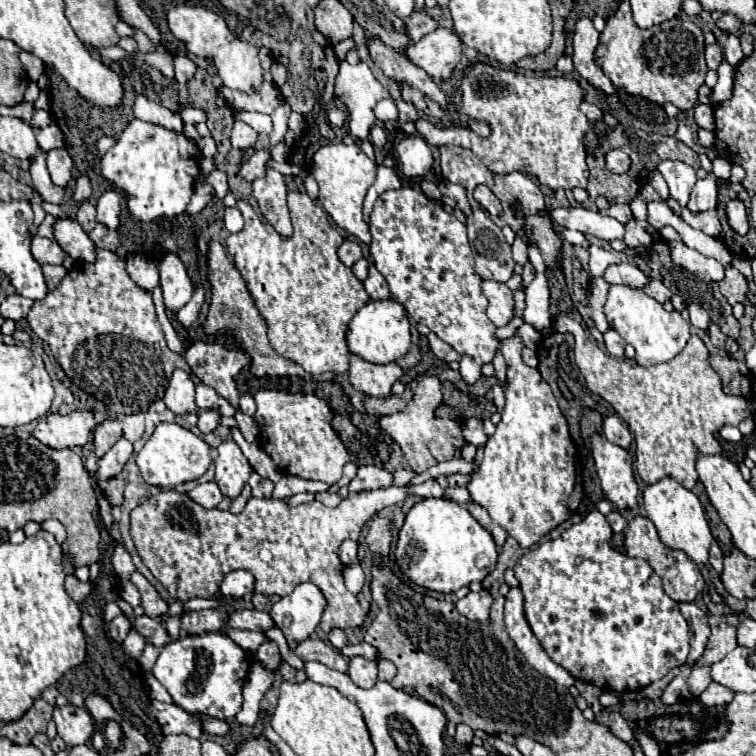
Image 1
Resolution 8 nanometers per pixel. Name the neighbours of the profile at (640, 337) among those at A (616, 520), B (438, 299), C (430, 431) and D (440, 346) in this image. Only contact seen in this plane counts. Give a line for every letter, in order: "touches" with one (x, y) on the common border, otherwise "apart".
A: apart
B: apart
C: apart
D: apart

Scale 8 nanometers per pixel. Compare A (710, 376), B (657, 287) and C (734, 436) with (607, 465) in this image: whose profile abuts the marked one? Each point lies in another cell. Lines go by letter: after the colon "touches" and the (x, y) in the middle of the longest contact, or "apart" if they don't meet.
A: touches (633, 462)
B: apart
C: apart

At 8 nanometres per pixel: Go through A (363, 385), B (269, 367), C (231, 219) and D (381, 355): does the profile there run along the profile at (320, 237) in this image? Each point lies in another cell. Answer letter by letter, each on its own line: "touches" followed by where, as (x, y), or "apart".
A: touches (349, 363)
B: touches (261, 314)
C: touches (242, 218)
D: touches (348, 326)

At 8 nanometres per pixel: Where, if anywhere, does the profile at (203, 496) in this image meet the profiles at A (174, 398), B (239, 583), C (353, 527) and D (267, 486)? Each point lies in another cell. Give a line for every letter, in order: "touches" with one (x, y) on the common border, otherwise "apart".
A: apart
B: apart
C: touches (198, 502)
D: apart

